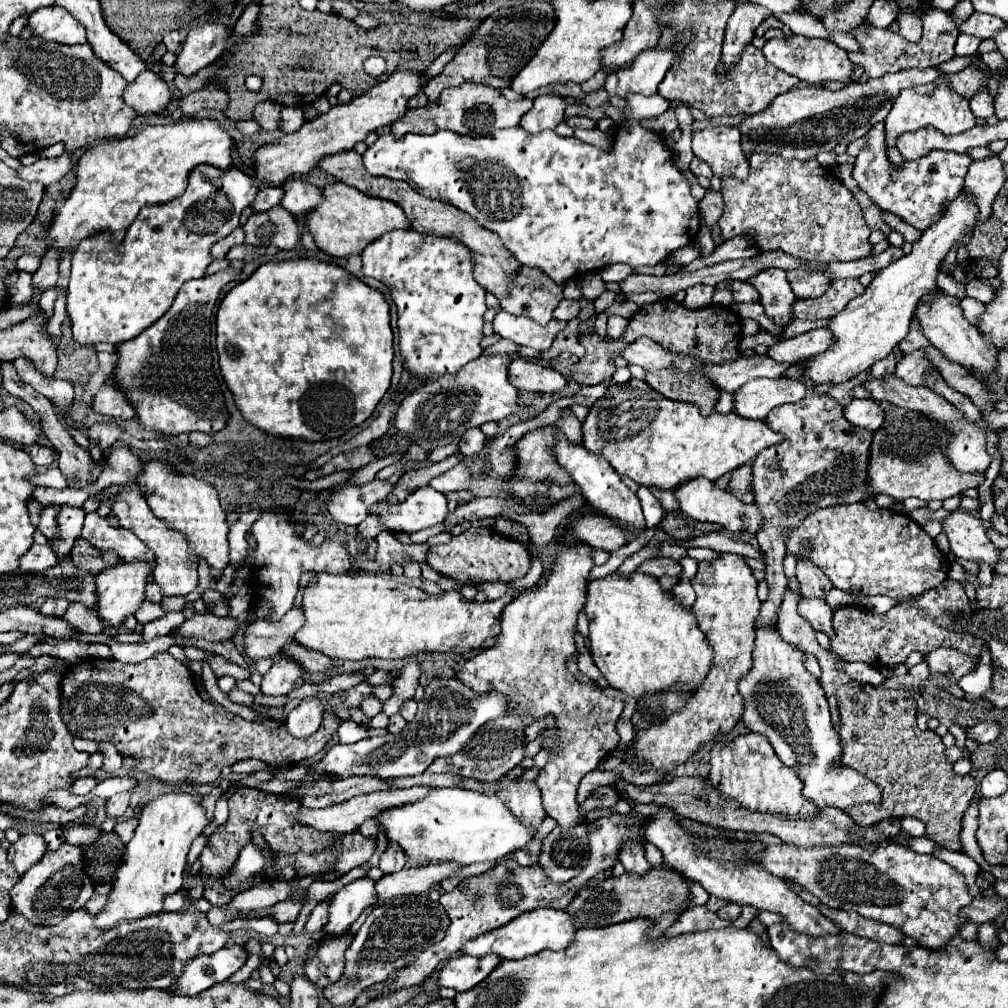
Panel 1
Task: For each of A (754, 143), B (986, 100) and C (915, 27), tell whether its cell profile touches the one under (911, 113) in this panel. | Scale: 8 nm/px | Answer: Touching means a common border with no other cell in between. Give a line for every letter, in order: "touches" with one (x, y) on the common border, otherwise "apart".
A: touches (906, 88)
B: touches (971, 109)
C: apart

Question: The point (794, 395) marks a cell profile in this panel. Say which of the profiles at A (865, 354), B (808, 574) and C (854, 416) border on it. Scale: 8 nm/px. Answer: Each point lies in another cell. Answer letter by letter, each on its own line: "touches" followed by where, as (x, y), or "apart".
A: touches (794, 378)
B: apart
C: apart

